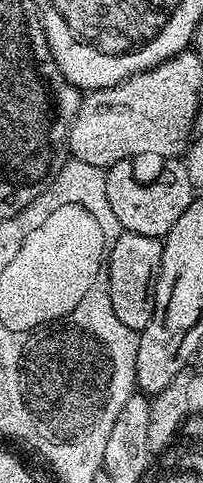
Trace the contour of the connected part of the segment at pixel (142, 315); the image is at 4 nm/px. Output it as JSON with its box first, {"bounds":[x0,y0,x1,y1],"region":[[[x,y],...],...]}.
{"bounds":[108,231,164,334],"region":[[[121,231],[108,252],[108,293],[114,315],[137,334],[154,314],[154,294],[162,266],[164,241],[159,236]]]}

